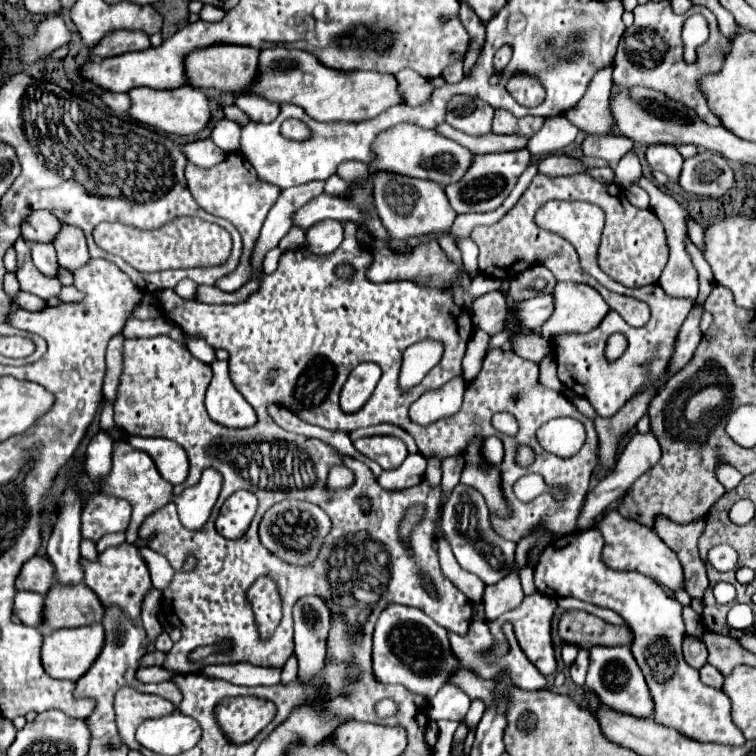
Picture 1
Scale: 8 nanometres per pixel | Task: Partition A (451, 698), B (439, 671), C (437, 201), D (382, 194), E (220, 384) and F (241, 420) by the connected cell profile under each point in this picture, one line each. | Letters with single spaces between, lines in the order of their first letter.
A
B
C D
E F

